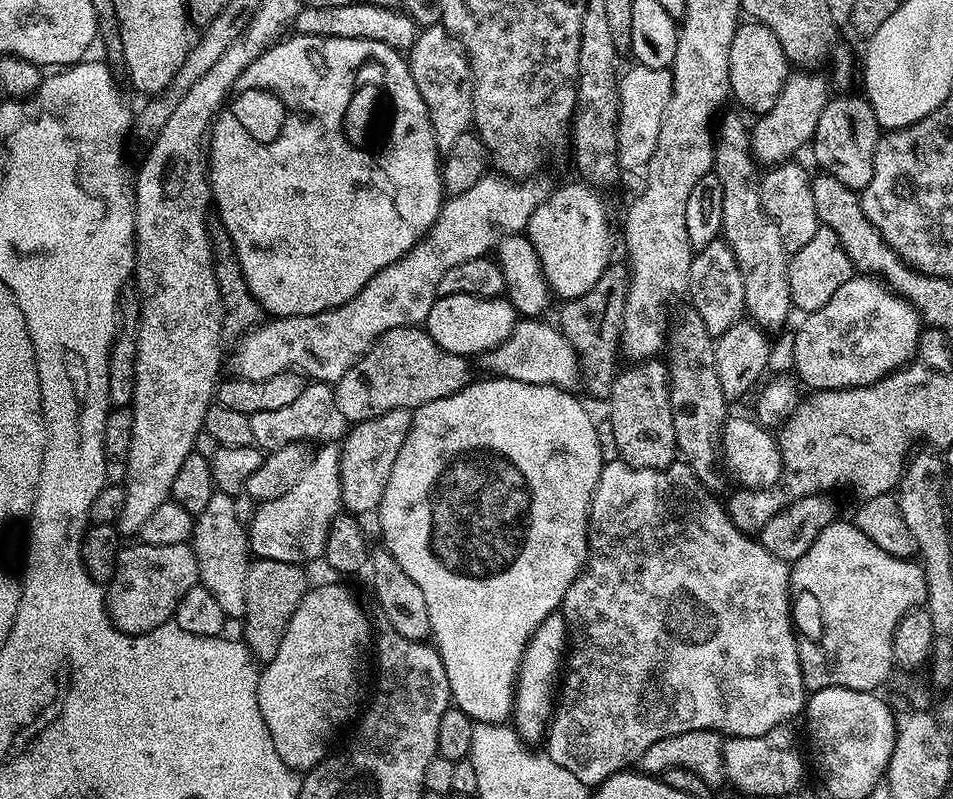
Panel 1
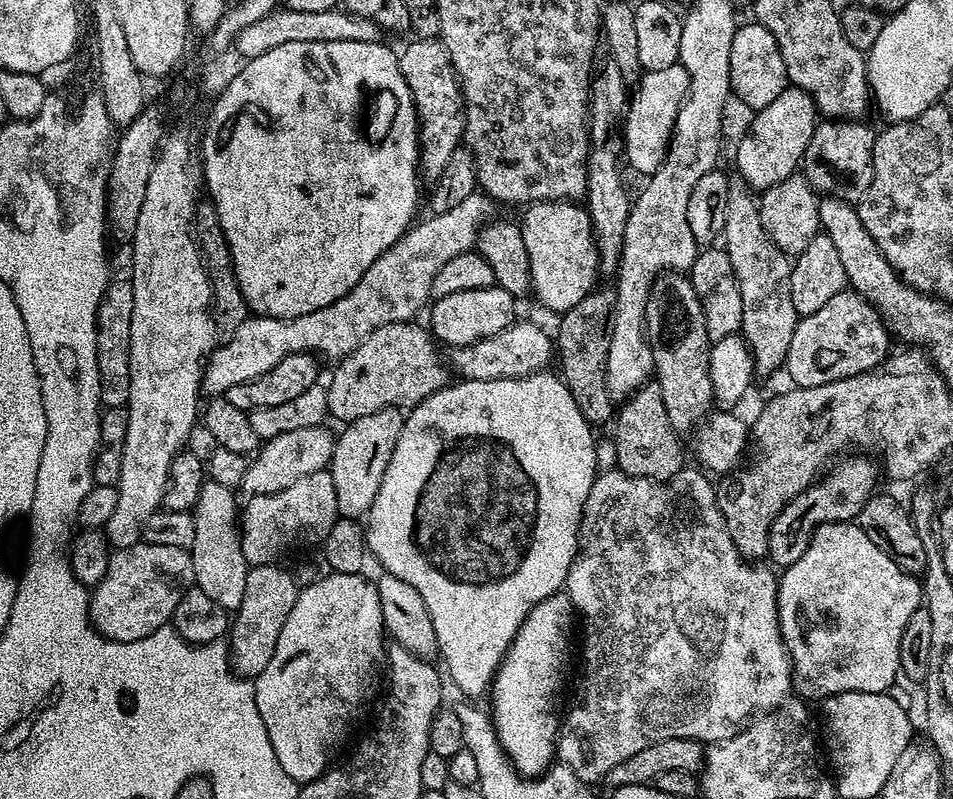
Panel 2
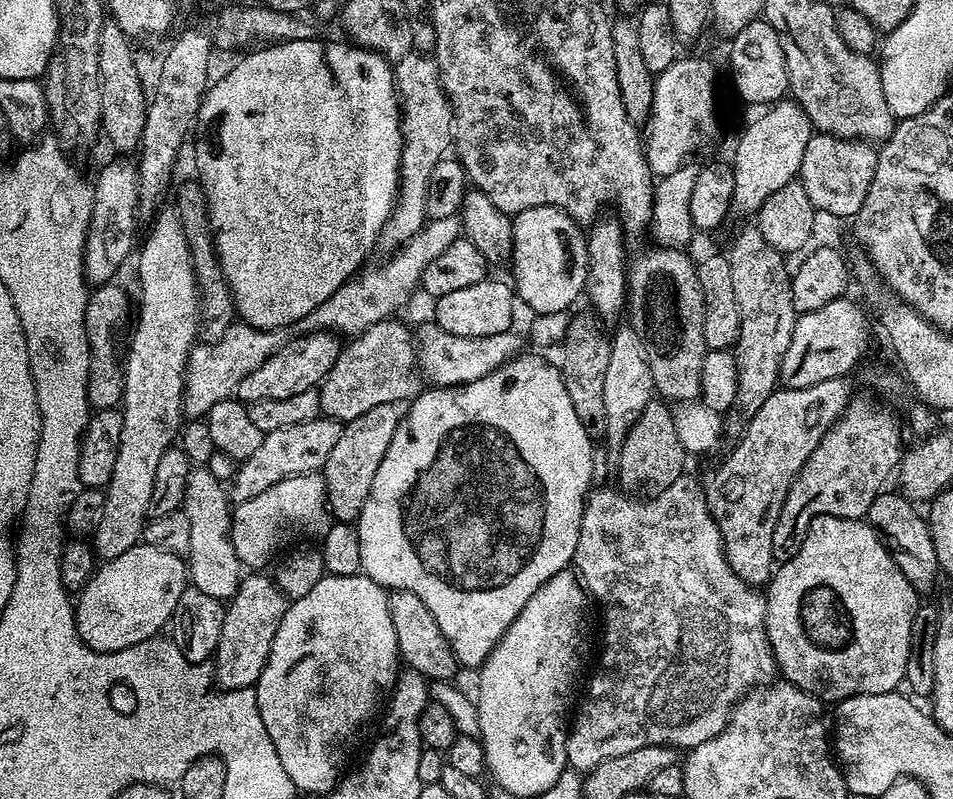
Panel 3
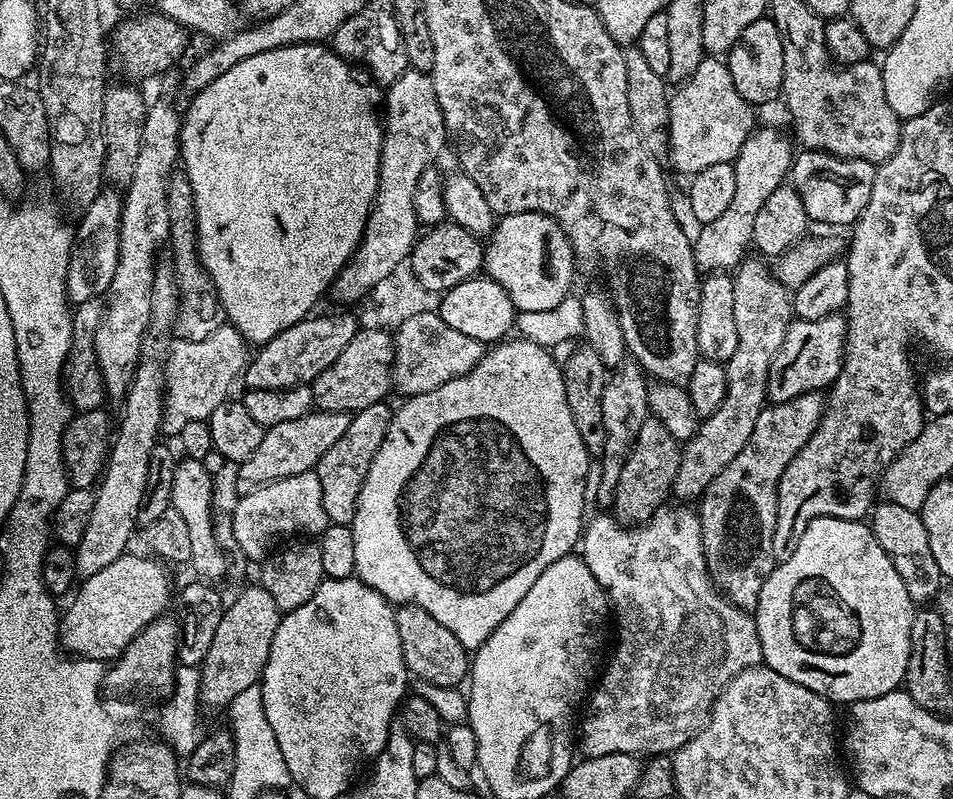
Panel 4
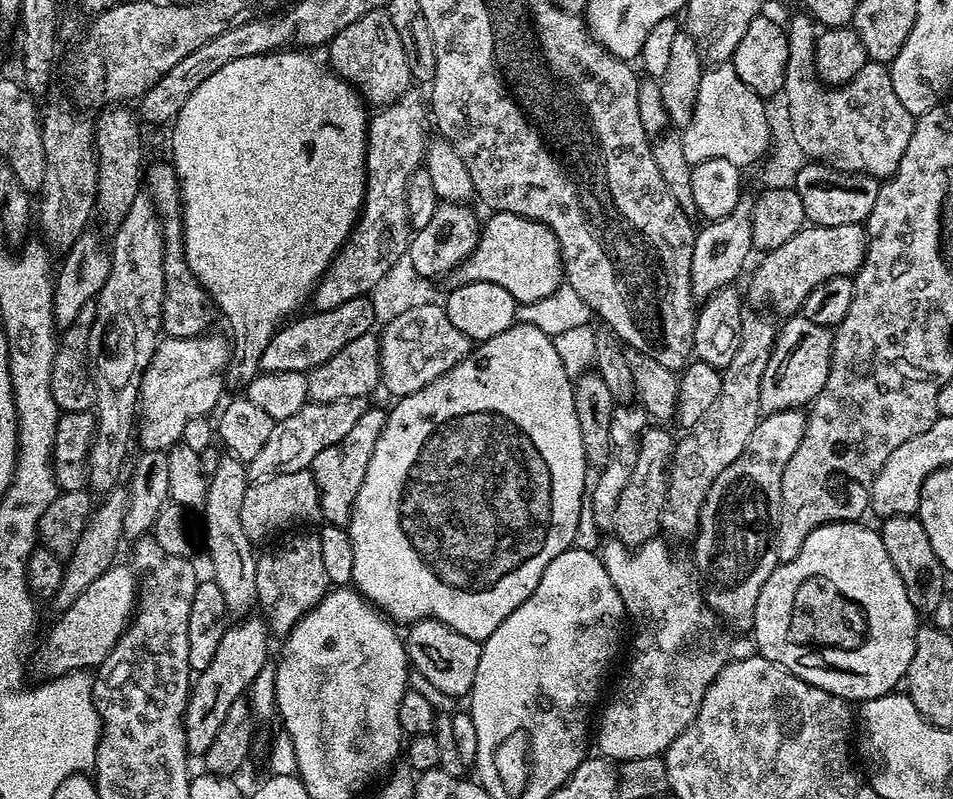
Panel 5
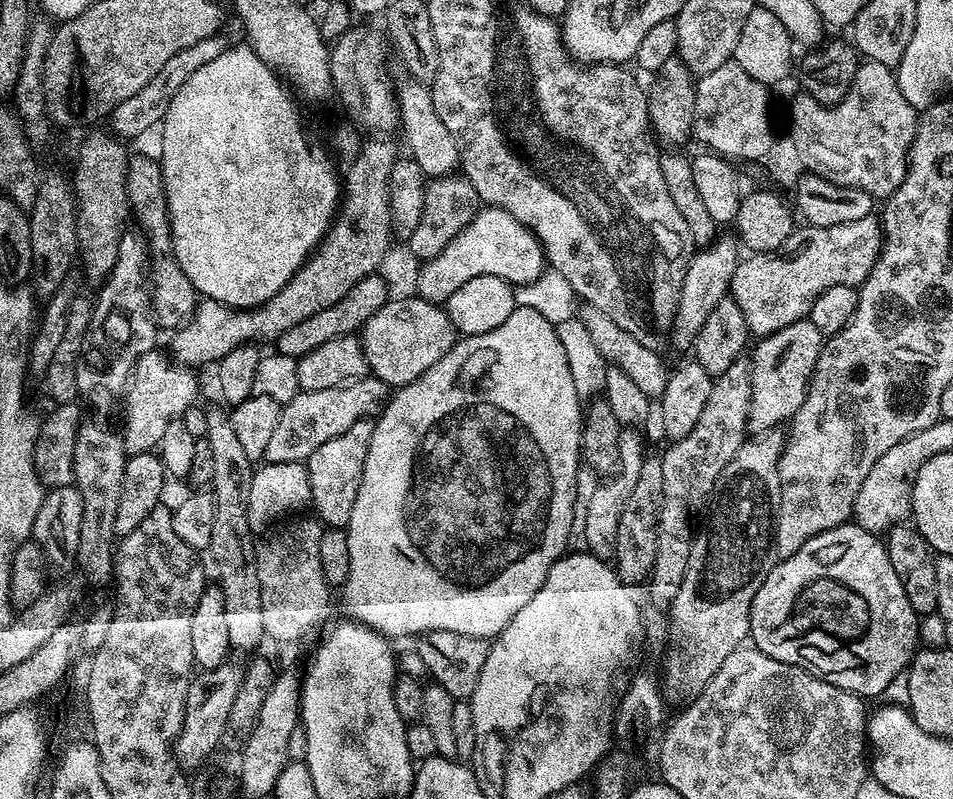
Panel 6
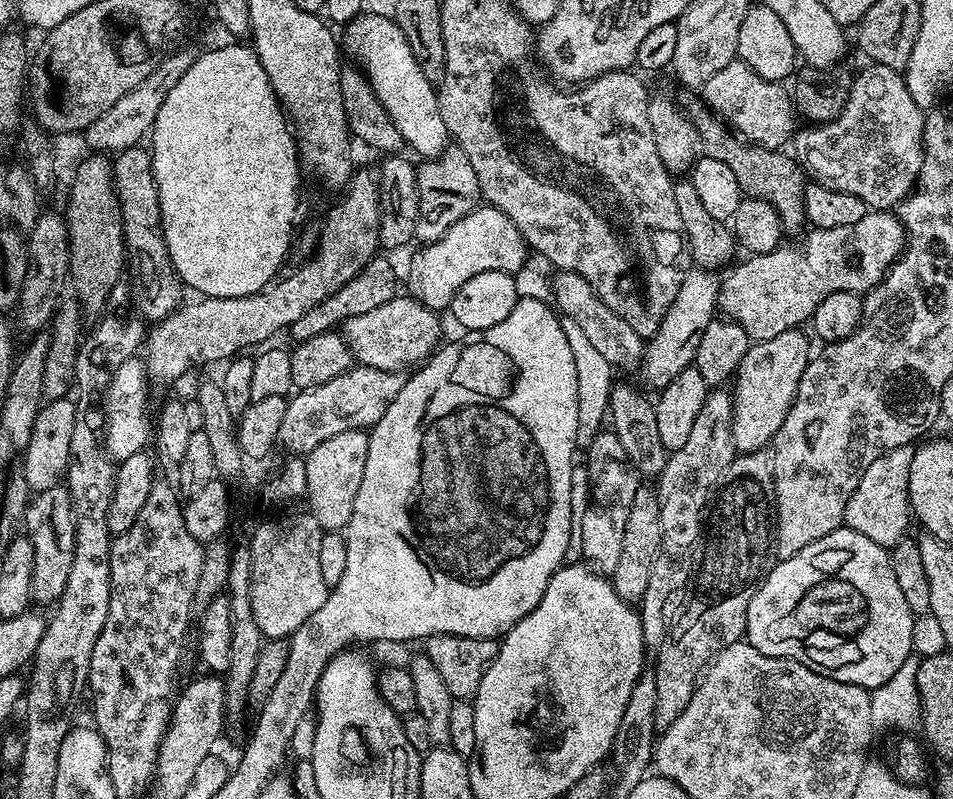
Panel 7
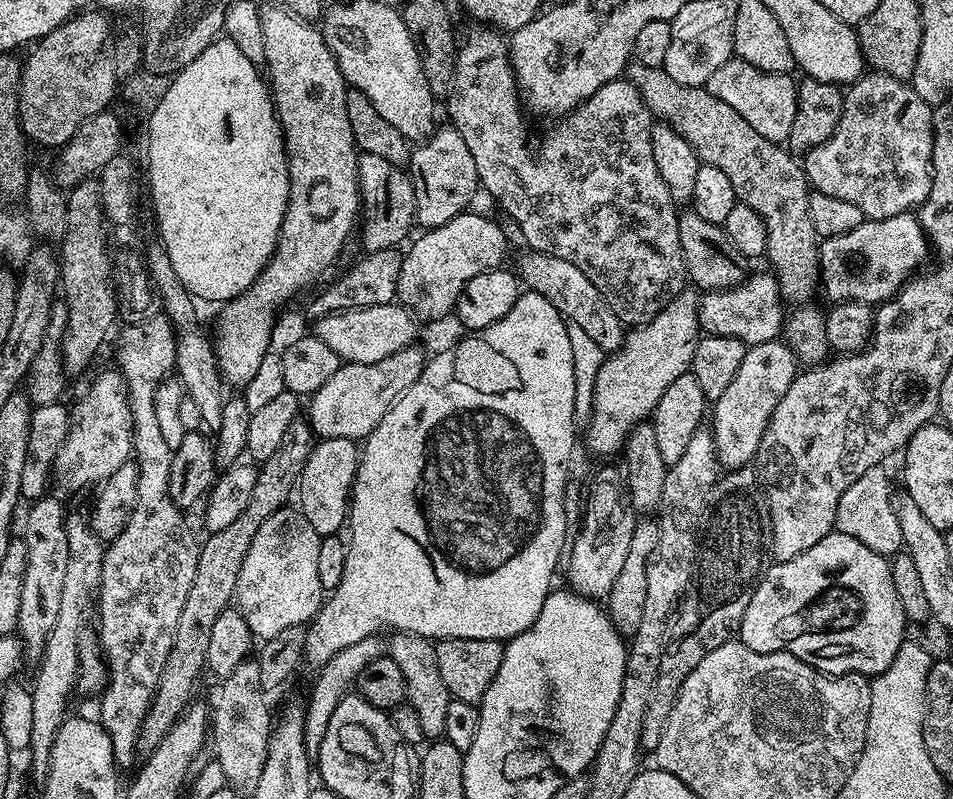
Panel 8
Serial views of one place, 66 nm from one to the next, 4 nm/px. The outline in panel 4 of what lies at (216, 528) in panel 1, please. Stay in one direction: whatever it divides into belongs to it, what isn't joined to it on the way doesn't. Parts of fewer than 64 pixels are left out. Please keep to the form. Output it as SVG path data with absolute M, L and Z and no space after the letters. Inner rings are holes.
M181 459L174 470L174 490L171 507L182 514L184 537L190 546L190 568L204 582L220 582L228 568L229 557L216 540L214 534L214 507L212 508L212 482L214 476L207 472L203 460Z

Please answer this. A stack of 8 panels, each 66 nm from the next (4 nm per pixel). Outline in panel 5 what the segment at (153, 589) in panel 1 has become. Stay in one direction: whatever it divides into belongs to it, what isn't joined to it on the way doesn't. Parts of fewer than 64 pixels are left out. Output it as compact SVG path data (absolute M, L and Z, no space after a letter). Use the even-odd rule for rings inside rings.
M131 567L107 568L102 578L94 578L67 610L59 613L40 648L36 664L48 678L64 676L68 672L95 670L114 650L118 638L128 628L138 603L138 577Z

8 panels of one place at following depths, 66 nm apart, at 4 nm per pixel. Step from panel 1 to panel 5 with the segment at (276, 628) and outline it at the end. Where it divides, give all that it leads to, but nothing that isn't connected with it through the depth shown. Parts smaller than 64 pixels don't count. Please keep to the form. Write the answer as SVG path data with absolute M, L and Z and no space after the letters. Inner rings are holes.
M252 614L247 618L240 618L232 622L236 624L229 623L222 634L222 642L218 642L218 650L214 650L214 658L210 658L210 666L206 666L206 670L199 672L191 681L188 705L184 711L184 733L189 753L203 754L207 750L214 738L217 737L218 730L221 729L230 706L251 689L258 674L269 663L268 636L270 637L270 629L267 623L259 615L257 616Z

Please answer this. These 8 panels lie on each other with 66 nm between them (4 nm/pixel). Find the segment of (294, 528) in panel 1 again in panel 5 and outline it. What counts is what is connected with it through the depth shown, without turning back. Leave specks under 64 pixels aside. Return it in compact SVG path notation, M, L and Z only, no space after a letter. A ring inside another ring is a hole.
M308 470L294 474L278 474L268 477L267 480L249 483L246 498L242 498L242 530L246 530L246 538L253 542L266 539L271 532L276 532L279 528L320 519L318 486Z

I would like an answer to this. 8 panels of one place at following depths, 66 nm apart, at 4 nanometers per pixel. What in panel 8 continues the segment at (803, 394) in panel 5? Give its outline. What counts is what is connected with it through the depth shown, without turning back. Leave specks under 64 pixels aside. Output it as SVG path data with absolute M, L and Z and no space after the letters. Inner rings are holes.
M783 339L753 344L745 351L742 366L738 366L738 374L734 374L734 382L730 382L722 398L718 398L710 408L710 427L721 469L743 468L755 461L762 434L778 402L786 398L786 390L790 390L790 382L794 382L797 374L796 355Z

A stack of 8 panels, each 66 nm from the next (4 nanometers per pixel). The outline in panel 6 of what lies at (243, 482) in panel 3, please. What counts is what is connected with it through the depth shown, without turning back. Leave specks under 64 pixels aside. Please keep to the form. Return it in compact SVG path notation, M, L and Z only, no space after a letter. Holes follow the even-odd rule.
M371 374L330 390L301 391L289 404L281 407L278 426L266 446L264 460L269 464L307 462L310 454L318 450L318 446L330 442L330 438L338 438L338 434L350 430L354 422L375 417L383 409L389 396L389 385L383 384L377 376Z

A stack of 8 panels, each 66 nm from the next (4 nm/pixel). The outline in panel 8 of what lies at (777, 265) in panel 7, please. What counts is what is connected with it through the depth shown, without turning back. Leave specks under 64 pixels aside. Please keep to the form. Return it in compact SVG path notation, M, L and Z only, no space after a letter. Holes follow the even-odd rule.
M903 212L894 218L881 220L864 219L854 230L846 234L830 236L819 241L820 245L820 284L822 292L829 296L829 301L853 300L879 306L886 300L891 300L910 277L917 271L916 268L924 259L930 256L930 241L924 234L924 228L919 219L912 212ZM765 270L757 276L749 275L743 283L735 288L726 288L720 291L705 291L700 296L700 304L697 306L698 318L701 329L709 336L725 336L726 338L738 338L746 346L770 342L781 335L786 319L786 304L780 295L780 287L775 275Z

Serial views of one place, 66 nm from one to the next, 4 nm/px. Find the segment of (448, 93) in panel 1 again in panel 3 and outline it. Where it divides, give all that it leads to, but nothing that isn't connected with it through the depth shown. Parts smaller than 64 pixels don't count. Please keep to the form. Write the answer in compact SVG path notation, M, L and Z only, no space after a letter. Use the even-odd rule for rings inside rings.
M407 52L401 60L395 61L394 75L396 90L400 98L400 186L396 189L396 204L392 207L386 226L382 226L378 241L379 251L391 254L418 234L428 220L426 214L426 186L434 166L445 159L444 152L453 147L452 104L440 81L440 71L431 55Z

